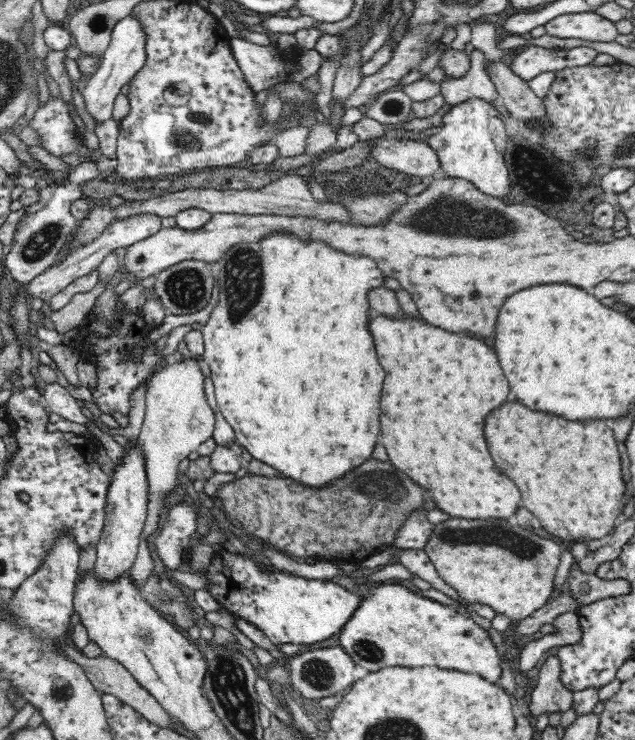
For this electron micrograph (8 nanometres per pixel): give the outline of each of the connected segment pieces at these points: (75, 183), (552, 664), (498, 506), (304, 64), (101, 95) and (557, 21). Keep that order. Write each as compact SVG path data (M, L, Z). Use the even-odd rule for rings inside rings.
M83 161L80 166L74 166L74 170L69 172L68 180L62 186L46 186L39 192L39 199L27 207L24 220L18 224L18 230L14 235L14 246L6 254L4 265L10 270L13 282L25 286L36 276L44 274L45 270L52 268L62 247L66 244L68 236L75 232L78 222L70 213L70 204L80 198L80 186L88 180L94 179L100 173L96 169L96 164L91 161Z
M555 655L546 658L540 666L538 678L530 694L528 709L534 718L542 714L565 713L573 704L573 693L560 683L560 659Z
M378 314L370 317L376 352L380 364L386 370L380 404L380 410L384 414L380 416L382 432L378 436L378 442L384 444L390 462L398 470L406 472L406 476L410 476L416 484L426 488L432 494L427 494L430 505L450 517L507 520L518 510L520 492L512 480L500 474L484 440L486 416L494 408L502 406L510 392L494 349L465 333L448 332L413 317L404 320Z
M240 36L230 38L230 51L232 51L232 57L236 59L236 65L242 71L244 81L254 91L254 94L266 90L268 86L274 86L278 82L301 83L304 78L308 78L308 76L312 76L312 74L318 72L320 63L324 58L315 48L310 50L304 49L298 57L298 60L294 62L292 59L286 59L286 55L282 53L282 50L276 51L273 44L261 46L246 41Z
M130 14L114 26L110 44L103 54L100 68L89 78L85 88L81 91L87 112L92 116L94 122L104 122L111 118L114 106L116 106L116 98L121 94L120 88L128 84L146 64L146 43L147 34L136 15Z
M595 12L562 14L544 24L545 32L556 38L581 38L590 42L612 42L618 31L611 20Z

